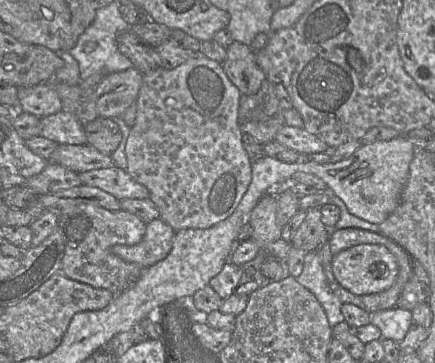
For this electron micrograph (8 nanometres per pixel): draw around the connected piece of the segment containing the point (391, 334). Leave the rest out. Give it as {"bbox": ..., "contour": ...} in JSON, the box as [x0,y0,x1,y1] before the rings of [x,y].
{"bbox":[369,307,412,343],"contour":[[[393,307],[369,313],[370,323],[381,331],[382,339],[400,343],[406,336],[412,321],[410,310]]]}

